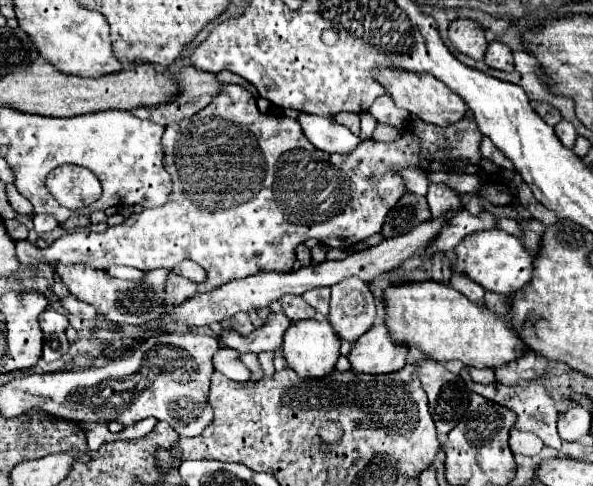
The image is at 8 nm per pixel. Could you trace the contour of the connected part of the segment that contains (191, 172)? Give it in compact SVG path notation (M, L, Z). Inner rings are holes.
M224 85L224 91L220 91L220 95L216 95L216 99L212 99L212 103L208 107L204 107L202 111L198 111L192 119L184 119L180 123L170 123L164 131L164 137L162 137L162 147L164 147L164 167L166 171L172 175L172 183L174 183L174 189L166 201L166 205L162 207L156 207L156 209L142 209L142 213L132 213L126 223L122 225L116 225L116 227L108 227L104 233L92 233L92 231L74 231L74 233L66 233L62 239L54 241L50 247L46 249L40 249L36 247L34 243L30 243L28 239L22 239L22 241L16 241L16 257L20 263L24 265L34 265L38 267L40 263L46 263L46 265L76 265L76 263L82 263L82 265L92 265L96 269L108 269L112 265L128 265L128 267L136 267L136 269L142 269L142 271L150 271L150 269L156 269L156 267L164 267L170 271L172 275L172 281L166 283L166 303L168 305L176 305L176 303L184 303L188 301L192 295L196 293L206 293L206 291L212 291L212 289L218 289L220 285L224 283L230 283L234 279L244 279L248 275L256 275L260 271L276 271L276 273L288 273L292 271L292 265L296 261L296 245L298 243L304 243L306 239L314 237L318 239L322 245L326 247L348 247L348 245L356 245L360 241L364 241L366 237L374 235L374 233L380 233L380 221L384 221L386 213L390 211L390 203L396 203L404 193L406 193L406 185L404 185L404 179L396 173L390 171L392 165L398 165L398 167L410 167L410 169L424 169L424 171L444 171L444 173L460 173L460 175L478 175L484 183L492 183L492 181L498 181L498 173L500 173L500 167L494 165L492 161L484 159L480 155L480 141L482 141L482 133L474 121L474 117L470 113L464 115L464 119L460 119L458 123L454 125L448 125L448 127L438 127L438 125L430 125L430 123L424 123L420 121L420 135L416 135L414 132L414 126L408 125L404 133L392 141L392 143L380 143L380 141L374 141L374 139L364 139L352 153L346 153L346 155L330 155L330 153L324 153L324 151L318 151L306 137L304 137L304 131L298 123L298 119L292 119L292 117L286 117L286 115L272 115L272 113L262 113L256 105L256 99L240 85ZM184 259L192 259L196 261L200 267L204 267L206 271L206 281L204 283L194 283L194 281L188 281L186 277L178 277L172 273L172 267Z

